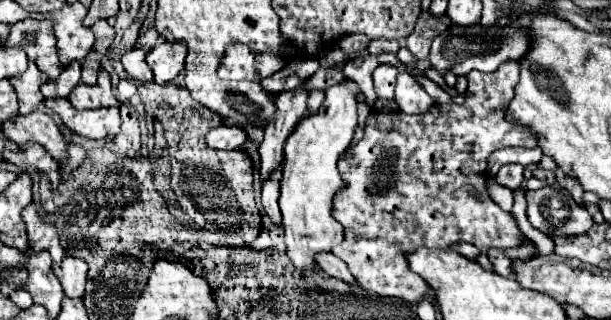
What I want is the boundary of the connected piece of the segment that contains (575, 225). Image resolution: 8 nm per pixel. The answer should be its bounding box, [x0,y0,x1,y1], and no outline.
[526,186,594,236]

